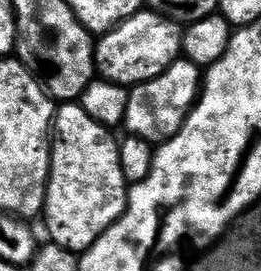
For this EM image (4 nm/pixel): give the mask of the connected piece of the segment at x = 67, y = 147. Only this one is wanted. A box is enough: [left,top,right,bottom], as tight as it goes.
[43,103,129,255]

